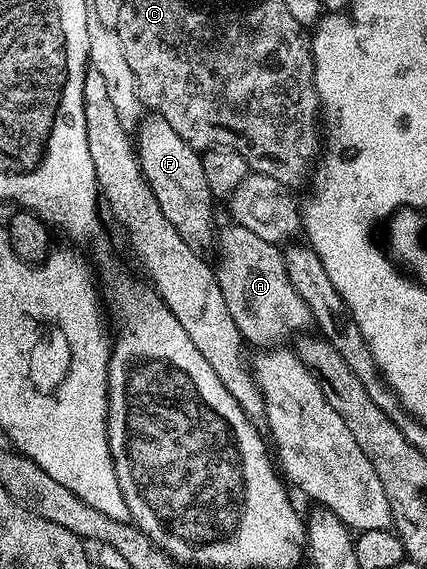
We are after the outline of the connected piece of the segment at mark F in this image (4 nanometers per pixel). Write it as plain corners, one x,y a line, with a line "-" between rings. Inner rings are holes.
155,112
141,117
138,122
139,134
135,135
134,144
136,154
140,157
140,167
144,173
144,179
150,184
154,196
158,200
158,208
174,229
190,248
204,252
213,245
214,226
212,230
212,201
214,195
204,171
203,157
160,114

